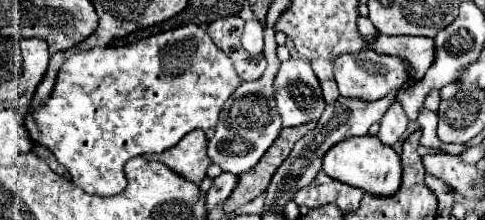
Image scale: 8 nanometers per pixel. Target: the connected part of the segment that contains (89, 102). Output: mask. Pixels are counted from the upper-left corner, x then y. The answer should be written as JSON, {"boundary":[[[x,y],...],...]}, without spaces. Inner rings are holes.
{"boundary":[[[190,23],[130,45],[92,47],[68,57],[58,71],[48,101],[40,107],[28,107],[18,113],[22,115],[30,139],[48,147],[58,163],[70,171],[72,181],[80,189],[108,197],[126,189],[124,165],[128,159],[146,153],[162,153],[194,129],[206,131],[216,127],[224,101],[240,83],[242,81],[230,57],[214,45],[204,27]]]}

